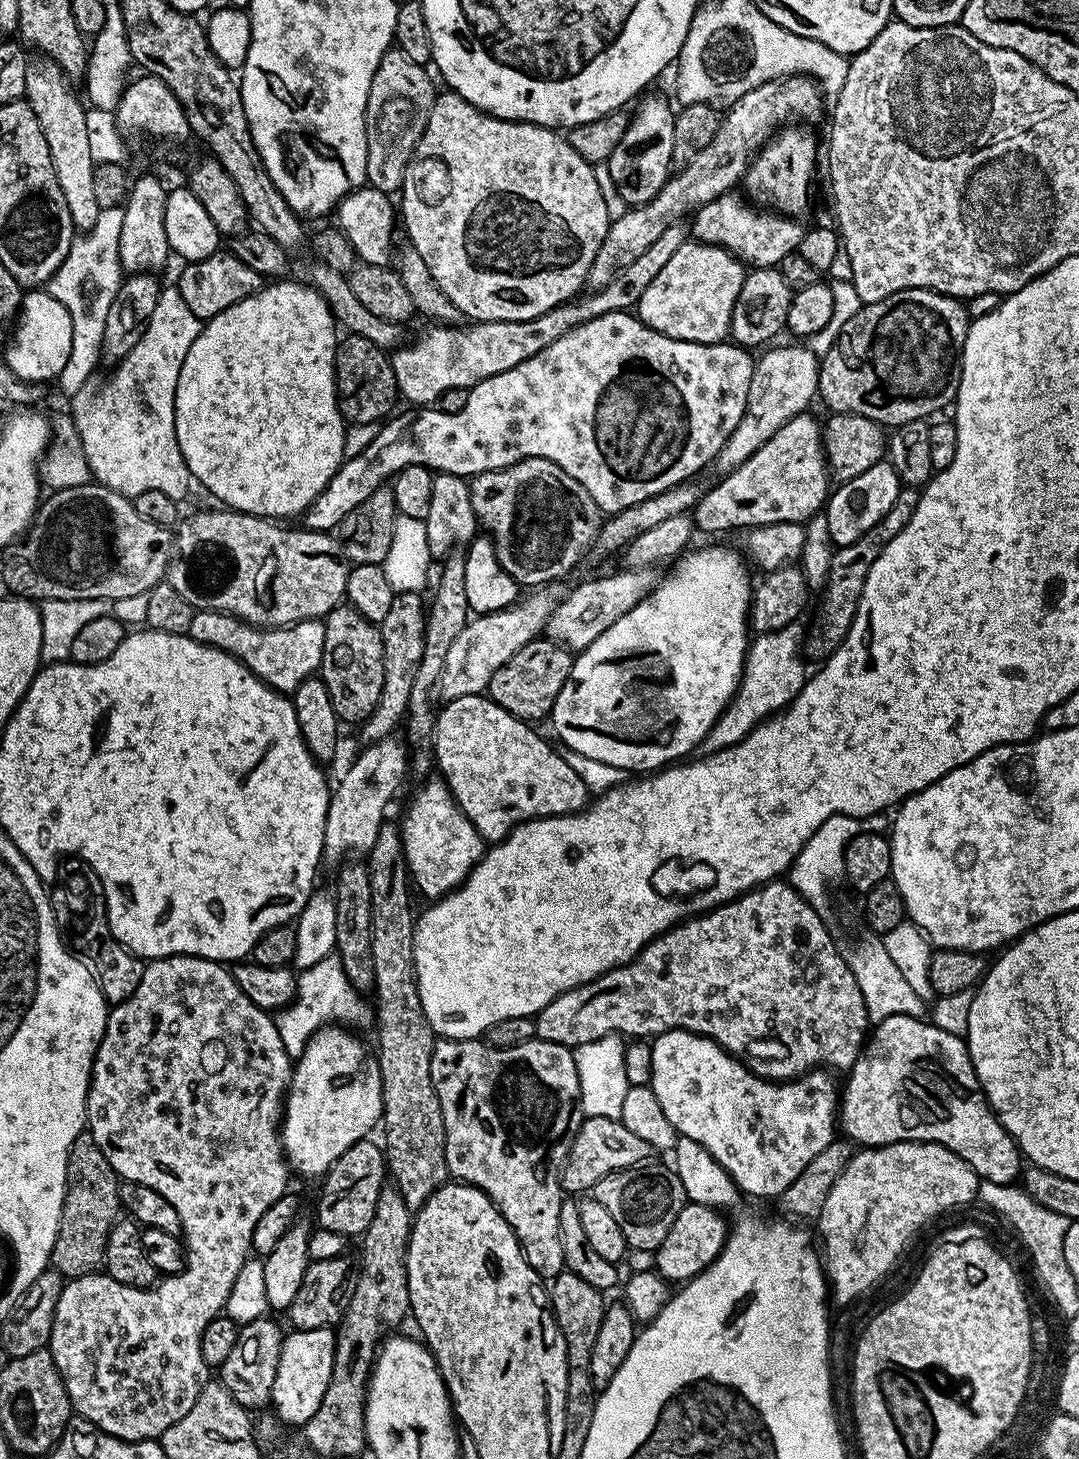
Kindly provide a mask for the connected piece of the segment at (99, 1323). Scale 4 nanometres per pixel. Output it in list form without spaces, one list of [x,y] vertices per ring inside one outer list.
[[[164,956],[160,960],[147,961],[138,990],[134,990],[126,1002],[115,1005],[109,1011],[104,1036],[96,1050],[96,1059],[92,1062],[86,1128],[91,1132],[94,1142],[98,1142],[102,1154],[106,1154],[106,1162],[110,1162],[121,1181],[158,1190],[158,1194],[162,1194],[162,1198],[166,1198],[174,1210],[178,1210],[182,1240],[186,1245],[186,1263],[179,1272],[157,1279],[150,1288],[126,1286],[122,1282],[114,1282],[107,1274],[78,1276],[65,1283],[62,1298],[58,1298],[58,1306],[54,1310],[54,1322],[46,1347],[52,1353],[54,1366],[66,1386],[72,1411],[79,1419],[88,1420],[119,1440],[156,1440],[166,1429],[174,1426],[174,1422],[178,1422],[178,1418],[182,1418],[190,1406],[194,1406],[194,1398],[198,1398],[202,1386],[208,1383],[210,1369],[202,1354],[206,1326],[210,1326],[212,1319],[225,1311],[230,1290],[244,1271],[244,1264],[253,1251],[252,1235],[258,1220],[289,1191],[290,1169],[284,1159],[282,1117],[284,1097],[292,1080],[293,1067],[293,1057],[286,1054],[282,1038],[278,1038],[275,1019],[254,1006],[254,1002],[250,1002],[250,998],[246,998],[238,986],[231,971],[215,960],[203,960],[200,956]]]

